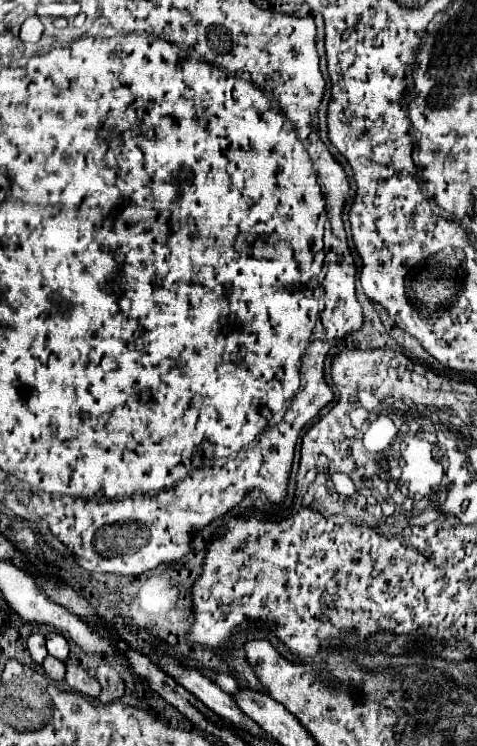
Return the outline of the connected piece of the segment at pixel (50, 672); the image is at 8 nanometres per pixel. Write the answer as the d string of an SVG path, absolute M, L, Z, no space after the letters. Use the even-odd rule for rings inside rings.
M47 655L47 659L43 661L43 669L47 673L47 677L51 677L53 681L63 681L65 679L65 663Z

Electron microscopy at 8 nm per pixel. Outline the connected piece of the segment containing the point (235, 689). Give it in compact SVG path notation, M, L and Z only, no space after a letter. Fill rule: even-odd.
M217 673L217 675L215 675L215 683L217 683L225 693L229 693L229 695L239 693L239 685L237 685L237 681L235 681L231 675Z

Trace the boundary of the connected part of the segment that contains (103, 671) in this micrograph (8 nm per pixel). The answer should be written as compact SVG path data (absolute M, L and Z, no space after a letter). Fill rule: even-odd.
M109 663L99 665L99 669L97 669L97 681L103 687L103 691L99 695L101 703L115 703L115 701L119 701L123 697L125 683L123 683L119 671L113 665L109 665Z

